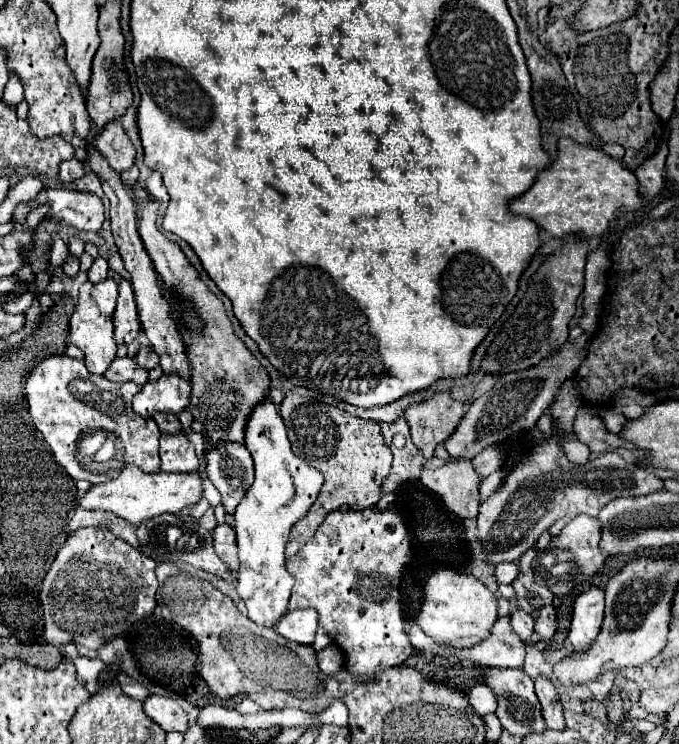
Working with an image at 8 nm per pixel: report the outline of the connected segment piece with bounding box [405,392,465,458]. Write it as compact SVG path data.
M447 392L435 394L431 400L407 408L405 418L411 426L411 440L415 448L425 458L431 458L437 444L445 442L455 432L463 414L465 406L451 400Z

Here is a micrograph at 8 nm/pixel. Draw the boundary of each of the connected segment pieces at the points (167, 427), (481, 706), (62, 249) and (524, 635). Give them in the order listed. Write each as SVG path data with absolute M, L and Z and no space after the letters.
M157 412L157 416L153 418L159 426L161 432L165 434L177 434L181 430L181 422L177 420L175 414L167 414L167 412Z
M485 684L473 686L471 692L467 694L467 698L469 698L469 704L473 706L473 710L475 710L477 714L481 714L481 716L497 710L495 692L493 692L493 688L487 688Z
M55 232L53 234L53 246L51 246L51 262L53 266L61 266L65 260L69 258L69 250L67 250L67 242L63 242L63 238Z
M515 610L511 614L511 626L521 636L521 640L527 642L533 634L533 616L529 616L525 610Z

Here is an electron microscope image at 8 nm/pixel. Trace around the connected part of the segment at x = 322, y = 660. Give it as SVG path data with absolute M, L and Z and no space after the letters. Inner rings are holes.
M327 646L325 650L317 652L317 662L325 674L335 674L337 670L343 668L343 658L333 646Z

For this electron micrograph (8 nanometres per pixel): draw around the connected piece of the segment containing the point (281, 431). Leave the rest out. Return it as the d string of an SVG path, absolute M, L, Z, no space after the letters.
M271 400L253 408L245 430L245 446L255 460L255 482L233 514L241 560L237 592L245 600L249 620L265 628L275 628L281 616L287 614L293 588L293 576L285 568L285 542L291 526L317 500L323 476L293 452L283 418Z

